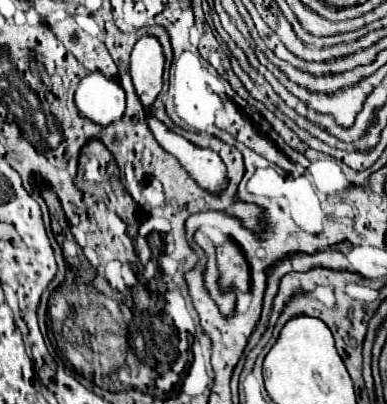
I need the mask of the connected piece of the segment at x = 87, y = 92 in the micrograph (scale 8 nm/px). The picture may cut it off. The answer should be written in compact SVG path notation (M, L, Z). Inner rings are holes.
M94 72L80 80L76 88L76 106L82 116L108 126L124 114L124 90L114 78Z

